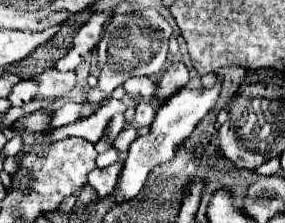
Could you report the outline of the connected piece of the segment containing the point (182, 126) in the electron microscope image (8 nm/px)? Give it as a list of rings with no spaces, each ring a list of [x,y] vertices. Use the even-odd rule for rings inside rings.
[[[216,81],[212,87],[202,87],[202,89],[188,89],[184,87],[182,91],[178,91],[174,97],[168,99],[168,103],[164,103],[158,113],[156,113],[156,119],[152,123],[152,129],[148,135],[142,135],[138,137],[134,143],[132,143],[132,149],[128,153],[128,161],[124,165],[124,171],[120,175],[120,183],[118,183],[118,195],[116,199],[132,199],[140,193],[148,173],[164,163],[164,161],[170,161],[176,153],[176,147],[192,133],[192,129],[198,125],[198,121],[216,105],[216,99],[220,95],[220,87],[222,87],[222,81]]]

